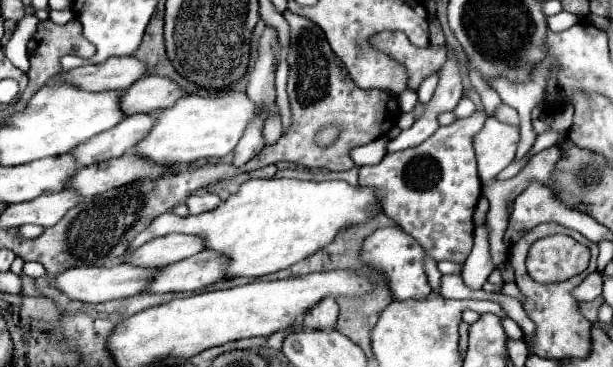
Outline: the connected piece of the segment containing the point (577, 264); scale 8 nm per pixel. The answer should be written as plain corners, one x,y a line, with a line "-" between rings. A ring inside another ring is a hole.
553,235
531,245
527,271
539,283
567,281
589,265
589,249
567,235

